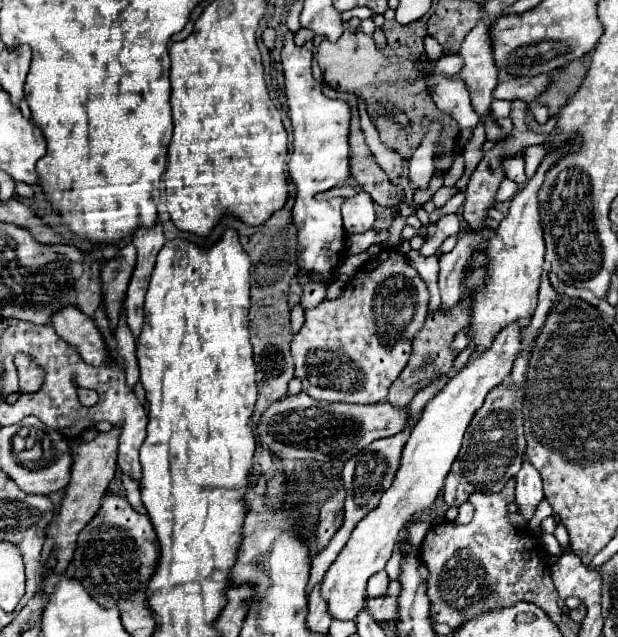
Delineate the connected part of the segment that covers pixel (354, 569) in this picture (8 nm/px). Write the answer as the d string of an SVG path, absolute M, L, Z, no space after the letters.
M509 324L495 336L491 348L469 360L455 376L449 378L449 384L443 386L443 392L431 398L431 404L427 404L423 410L423 416L413 426L411 436L403 448L401 466L393 486L383 494L381 504L355 526L343 552L337 556L323 578L323 600L327 600L327 608L331 608L331 618L355 620L355 614L365 608L367 580L385 568L397 542L401 540L401 532L413 520L413 516L435 502L439 490L443 488L445 476L449 474L451 464L461 450L463 434L471 422L471 416L475 416L477 408L483 406L485 396L511 374L515 358L521 350L523 328L519 324Z

